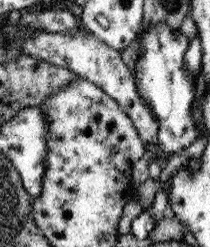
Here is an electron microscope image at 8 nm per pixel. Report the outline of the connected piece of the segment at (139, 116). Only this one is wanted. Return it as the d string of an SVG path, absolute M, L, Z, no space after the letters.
M75 28L63 33L37 33L33 39L21 41L21 52L25 55L35 56L53 65L67 68L88 79L100 87L107 95L119 102L119 106L133 120L139 130L139 136L145 143L145 151L149 158L166 159L168 156L159 153L154 147L157 122L150 111L150 107L137 95L134 75L131 69L123 62L120 51L107 45L102 39L95 37L87 28Z

